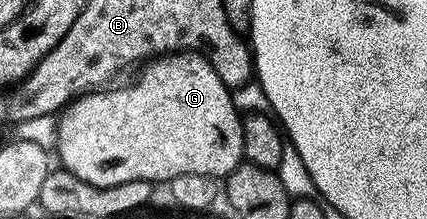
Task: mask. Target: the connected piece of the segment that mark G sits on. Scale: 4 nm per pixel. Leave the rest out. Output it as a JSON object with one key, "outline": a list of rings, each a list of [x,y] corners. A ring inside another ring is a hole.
{"outline":[[[196,51],[192,53],[171,53],[152,58],[141,71],[142,73],[130,85],[118,84],[116,87],[105,87],[100,91],[90,91],[76,98],[60,114],[55,125],[55,153],[57,149],[58,155],[61,156],[60,168],[67,170],[68,173],[75,175],[79,179],[83,179],[83,183],[91,183],[95,187],[115,187],[132,181],[148,181],[150,183],[161,181],[161,183],[168,183],[175,175],[187,175],[188,173],[224,179],[229,176],[229,173],[236,165],[242,164],[245,156],[243,131],[241,130],[243,117],[242,114],[237,114],[237,109],[233,106],[234,94],[229,86],[223,83],[223,79],[219,79],[219,75],[211,67],[208,59],[202,57]]]}

